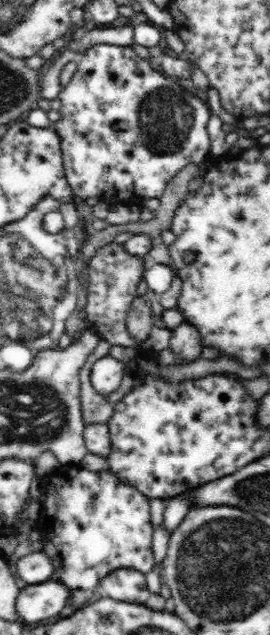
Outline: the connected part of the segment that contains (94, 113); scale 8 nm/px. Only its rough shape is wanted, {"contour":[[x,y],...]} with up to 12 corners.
{"contour":[[132,46],[62,88],[79,200],[160,199],[211,157],[207,104]]}

